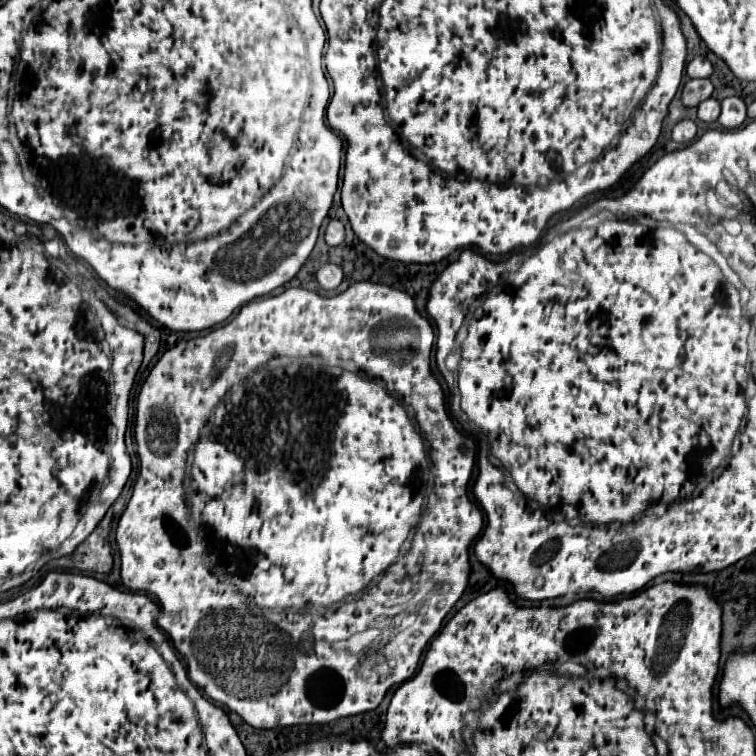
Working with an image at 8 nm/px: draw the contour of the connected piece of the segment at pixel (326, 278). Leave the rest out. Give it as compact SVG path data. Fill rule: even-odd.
M327 263L317 271L317 283L319 283L321 289L333 291L341 285L341 281L343 281L343 269L339 265Z

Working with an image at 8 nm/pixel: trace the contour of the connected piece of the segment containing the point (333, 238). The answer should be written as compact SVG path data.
M329 221L327 229L325 229L325 243L331 247L337 247L343 243L343 239L345 239L343 223L341 221Z

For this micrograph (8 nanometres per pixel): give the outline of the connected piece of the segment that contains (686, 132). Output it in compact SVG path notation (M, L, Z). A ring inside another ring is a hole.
M683 119L673 127L671 139L677 143L691 143L695 139L695 133L697 133L697 125L689 119Z

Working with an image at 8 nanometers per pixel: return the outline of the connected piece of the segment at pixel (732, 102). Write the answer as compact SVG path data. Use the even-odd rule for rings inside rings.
M727 97L721 101L721 115L719 115L719 123L725 129L737 129L743 125L745 121L745 103L739 97Z

